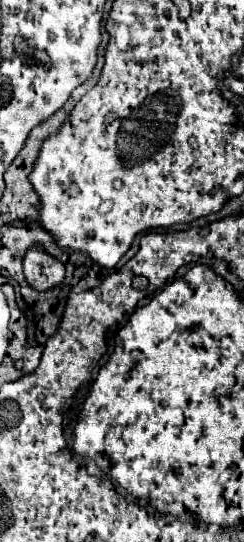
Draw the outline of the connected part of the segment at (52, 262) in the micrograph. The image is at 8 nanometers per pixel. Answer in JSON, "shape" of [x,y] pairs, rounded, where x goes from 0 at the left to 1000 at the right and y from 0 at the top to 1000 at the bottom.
{"shape":[[[135,458],[135,461],[119,461],[102,469],[94,506],[102,506],[111,524],[135,535],[176,539],[176,535],[225,531],[225,528],[242,528],[258,520],[266,491],[242,480],[225,480],[217,472],[193,472],[184,465]]]}

